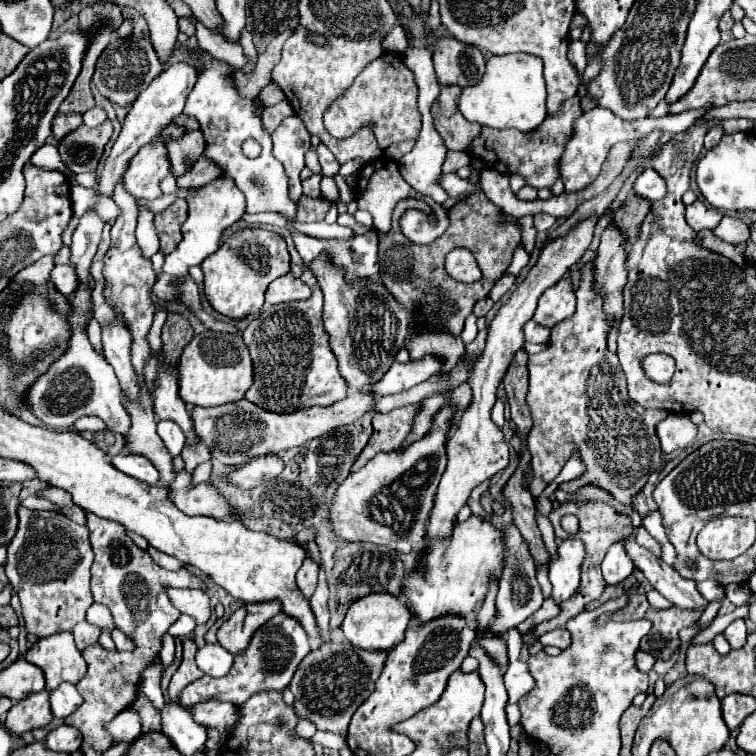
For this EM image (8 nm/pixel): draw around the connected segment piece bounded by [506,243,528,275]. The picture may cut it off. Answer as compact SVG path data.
M520 243L520 245L514 249L514 259L512 259L512 263L510 263L510 267L508 267L506 271L510 271L512 275L518 275L518 271L520 271L526 263L528 263L528 253L526 253L524 245Z

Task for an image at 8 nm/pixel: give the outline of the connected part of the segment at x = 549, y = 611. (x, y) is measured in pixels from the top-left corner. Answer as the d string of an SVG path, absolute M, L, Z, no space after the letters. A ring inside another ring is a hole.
M547 598L544 600L542 606L538 611L536 611L536 613L532 614L528 617L528 619L518 625L518 631L522 635L532 627L544 622L545 620L550 620L556 617L559 613L559 606L552 600L552 598Z

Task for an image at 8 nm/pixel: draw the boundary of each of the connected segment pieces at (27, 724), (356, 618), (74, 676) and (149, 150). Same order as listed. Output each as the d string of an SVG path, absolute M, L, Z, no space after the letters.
M40 691L40 693L32 693L26 699L18 701L12 705L12 709L6 715L6 729L10 733L24 733L24 731L32 731L38 727L46 727L50 721L54 719L52 711L50 711L50 703L48 703L48 693Z
M370 593L350 603L348 613L342 621L342 631L344 631L344 637L354 647L368 649L368 651L390 651L404 639L408 621L410 621L410 611L400 599L388 593Z
M54 633L38 639L24 653L24 659L44 671L48 691L56 689L62 681L78 683L86 673L86 661L70 633Z
M168 123L148 147L140 147L138 155L132 157L128 171L124 173L124 187L136 199L158 199L162 197L160 181L170 175L170 157L166 143L170 139L180 139L188 131L176 123Z

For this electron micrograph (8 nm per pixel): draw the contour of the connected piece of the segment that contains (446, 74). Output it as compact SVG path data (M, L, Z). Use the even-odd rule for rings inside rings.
M438 37L432 45L432 59L434 59L434 69L436 69L436 77L440 85L458 85L458 87L468 87L480 81L480 77L484 75L484 57L480 53L478 47L474 45L466 45L460 43L454 37Z

